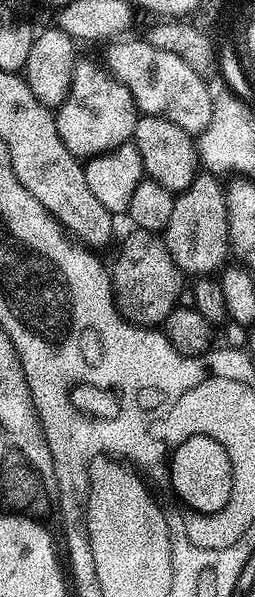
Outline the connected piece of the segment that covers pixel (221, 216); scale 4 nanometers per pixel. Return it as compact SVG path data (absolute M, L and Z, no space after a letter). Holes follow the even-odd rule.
M198 174L187 190L176 196L170 222L164 227L162 239L170 258L180 271L192 278L216 274L225 267L230 256L228 243L228 200L226 188L212 174ZM192 275L192 276L191 276Z

